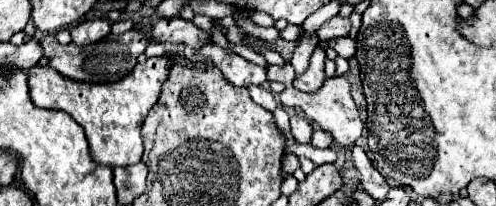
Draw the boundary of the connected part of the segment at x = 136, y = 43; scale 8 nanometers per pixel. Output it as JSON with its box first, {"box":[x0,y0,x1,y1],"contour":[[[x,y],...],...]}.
{"box":[41,29,149,83],"contour":[[[131,29],[121,35],[111,33],[105,39],[101,39],[99,43],[85,45],[85,47],[79,47],[75,43],[61,45],[61,43],[57,43],[57,39],[53,35],[45,35],[41,39],[41,47],[45,51],[45,57],[49,59],[49,67],[57,69],[61,75],[65,75],[69,79],[89,81],[89,83],[119,81],[121,77],[129,75],[133,71],[133,67],[137,65],[137,57],[145,51],[147,45],[149,45],[149,41],[147,41],[145,33],[137,31],[137,29]]]}

